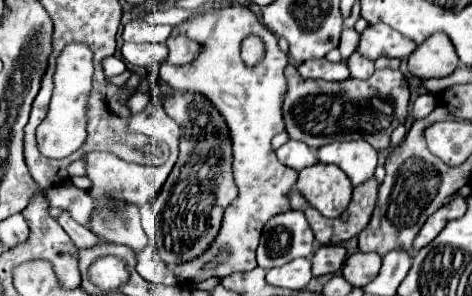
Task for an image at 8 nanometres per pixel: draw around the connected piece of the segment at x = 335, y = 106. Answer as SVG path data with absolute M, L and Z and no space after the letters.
M286 66L288 92L284 94L284 124L292 140L300 140L310 148L322 148L332 142L342 140L366 140L378 152L390 148L390 134L396 126L404 124L408 118L410 90L404 74L400 70L376 70L364 86L346 86L346 82L326 82L326 80L304 80L298 70Z

